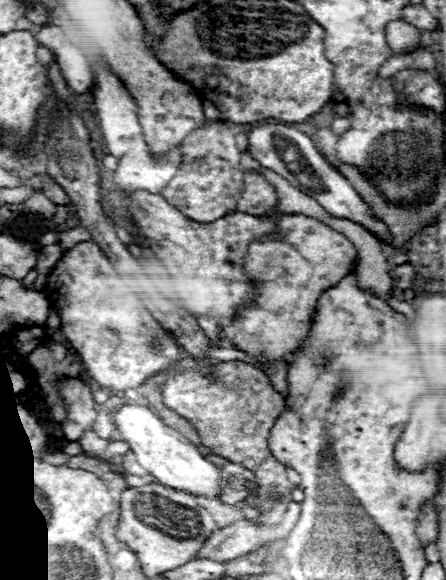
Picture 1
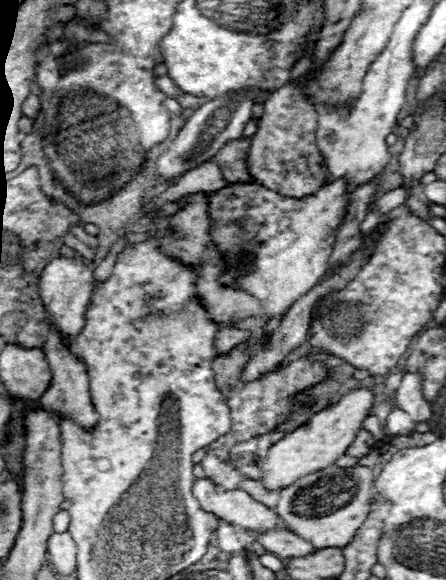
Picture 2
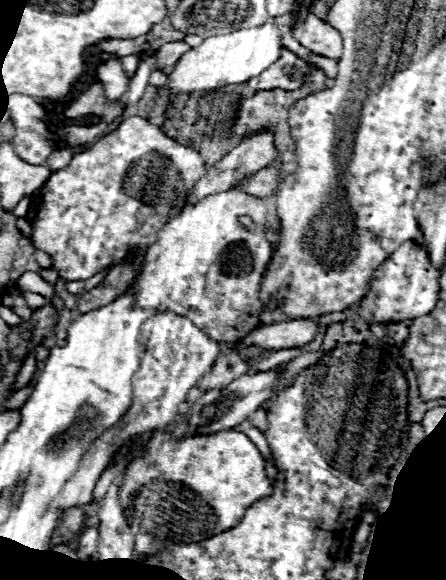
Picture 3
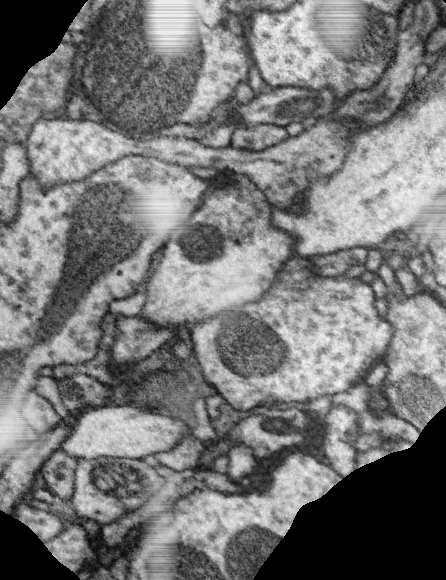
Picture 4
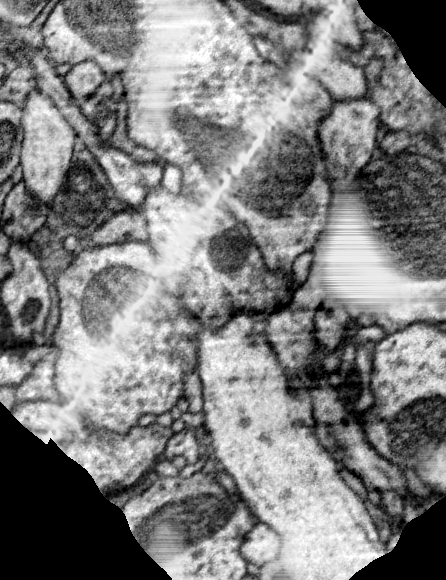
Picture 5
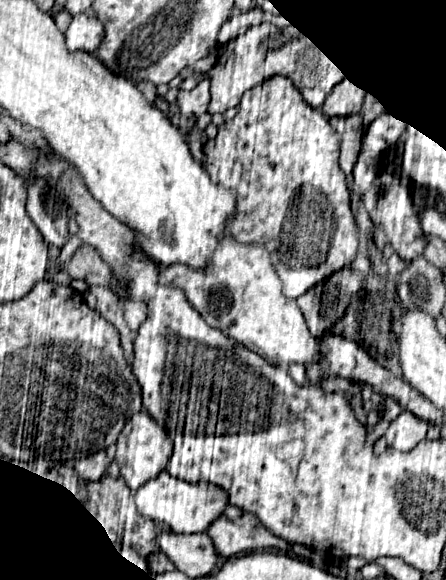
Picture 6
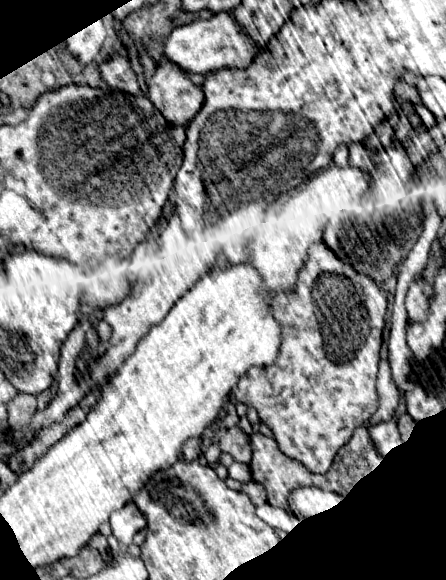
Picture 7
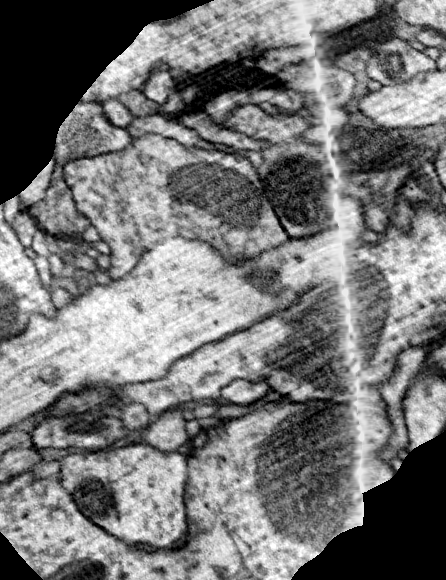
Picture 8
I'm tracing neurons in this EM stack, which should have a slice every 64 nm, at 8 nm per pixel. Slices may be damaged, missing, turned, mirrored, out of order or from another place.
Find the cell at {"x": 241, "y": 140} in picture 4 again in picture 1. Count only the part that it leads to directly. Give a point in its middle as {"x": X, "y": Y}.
{"x": 258, "y": 197}

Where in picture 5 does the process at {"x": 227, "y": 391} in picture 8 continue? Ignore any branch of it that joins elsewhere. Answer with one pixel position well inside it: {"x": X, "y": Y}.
{"x": 300, "y": 271}

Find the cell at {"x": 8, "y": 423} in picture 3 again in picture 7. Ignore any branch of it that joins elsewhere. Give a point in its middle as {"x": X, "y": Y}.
{"x": 125, "y": 522}

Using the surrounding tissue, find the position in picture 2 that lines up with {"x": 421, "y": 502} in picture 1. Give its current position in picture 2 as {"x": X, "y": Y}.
{"x": 74, "y": 475}

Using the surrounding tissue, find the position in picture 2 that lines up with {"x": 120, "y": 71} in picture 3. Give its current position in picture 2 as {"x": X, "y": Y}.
{"x": 403, "y": 417}

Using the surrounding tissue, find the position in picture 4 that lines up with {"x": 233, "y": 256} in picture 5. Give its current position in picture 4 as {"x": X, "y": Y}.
{"x": 206, "y": 239}

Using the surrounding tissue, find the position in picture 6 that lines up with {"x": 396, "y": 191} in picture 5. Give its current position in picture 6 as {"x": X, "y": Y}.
{"x": 82, "y": 413}

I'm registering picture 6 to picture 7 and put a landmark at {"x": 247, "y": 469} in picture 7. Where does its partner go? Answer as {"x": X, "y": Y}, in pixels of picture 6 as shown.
{"x": 205, "y": 79}

